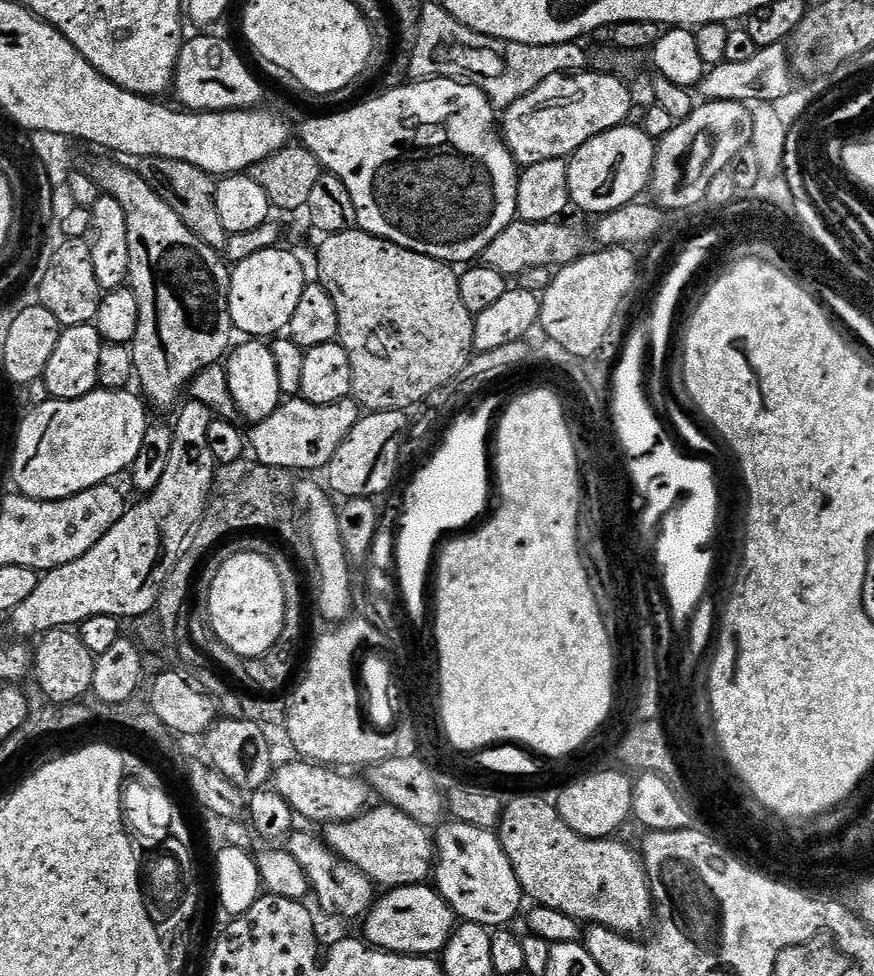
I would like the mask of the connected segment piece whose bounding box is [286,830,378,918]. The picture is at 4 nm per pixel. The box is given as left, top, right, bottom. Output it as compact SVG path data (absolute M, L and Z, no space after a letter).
M293 831L287 837L286 847L294 858L298 858L298 866L306 870L311 891L314 893L314 900L320 903L320 908L324 912L336 911L340 916L363 917L372 903L378 896L377 889L367 876L353 866L341 860L319 835L311 836L308 832Z

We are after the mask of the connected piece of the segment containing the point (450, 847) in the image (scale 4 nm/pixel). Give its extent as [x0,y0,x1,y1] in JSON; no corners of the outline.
[434,822,526,930]

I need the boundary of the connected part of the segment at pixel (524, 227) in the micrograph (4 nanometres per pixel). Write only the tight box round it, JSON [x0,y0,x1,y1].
[482,218,586,278]

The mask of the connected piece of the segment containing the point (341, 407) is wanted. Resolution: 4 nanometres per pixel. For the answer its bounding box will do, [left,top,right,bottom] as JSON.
[250,398,362,474]

